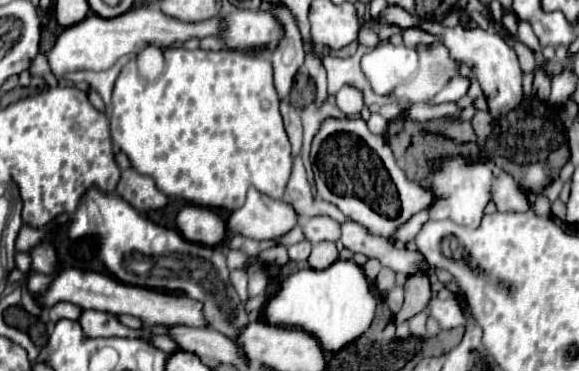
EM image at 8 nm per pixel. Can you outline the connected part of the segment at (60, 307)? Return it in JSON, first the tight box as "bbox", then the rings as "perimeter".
{"bbox":[50,303,80,323],"perimeter":[[[56,303],[54,307],[50,307],[50,321],[58,323],[62,319],[70,319],[76,321],[80,317],[80,307],[74,303]]]}

